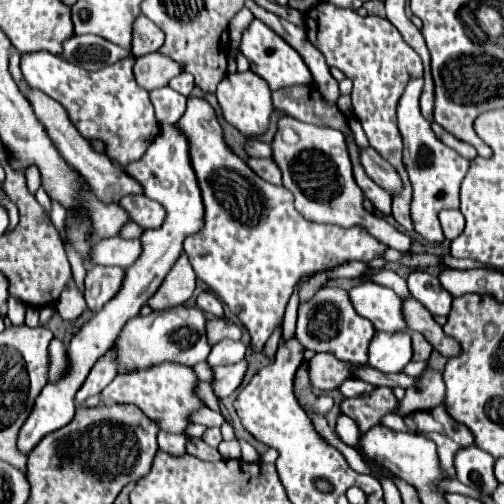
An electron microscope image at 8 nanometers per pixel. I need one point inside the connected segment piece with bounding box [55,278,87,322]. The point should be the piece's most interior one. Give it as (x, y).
(71, 303)

